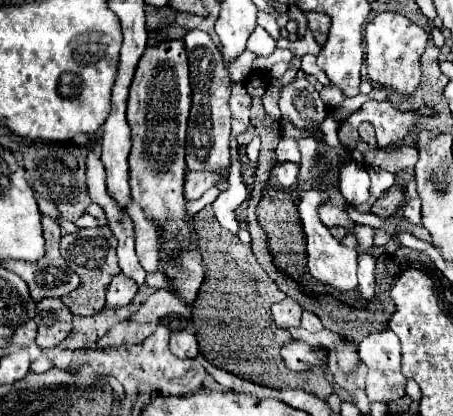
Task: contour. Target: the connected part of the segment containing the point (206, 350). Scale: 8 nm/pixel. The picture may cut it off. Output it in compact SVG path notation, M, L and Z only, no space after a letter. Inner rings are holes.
M206 210L198 212L192 220L192 226L198 234L198 246L204 258L206 278L198 292L198 298L192 308L192 322L196 328L196 338L200 344L200 354L208 358L214 366L232 372L240 378L256 382L260 386L286 390L300 388L310 394L316 394L322 400L334 392L332 384L326 380L322 368L312 372L290 372L280 360L280 350L284 342L292 340L290 332L278 328L272 320L270 306L286 298L274 284L274 280L260 268L250 246L242 244L236 234L222 228L216 218L202 218Z

